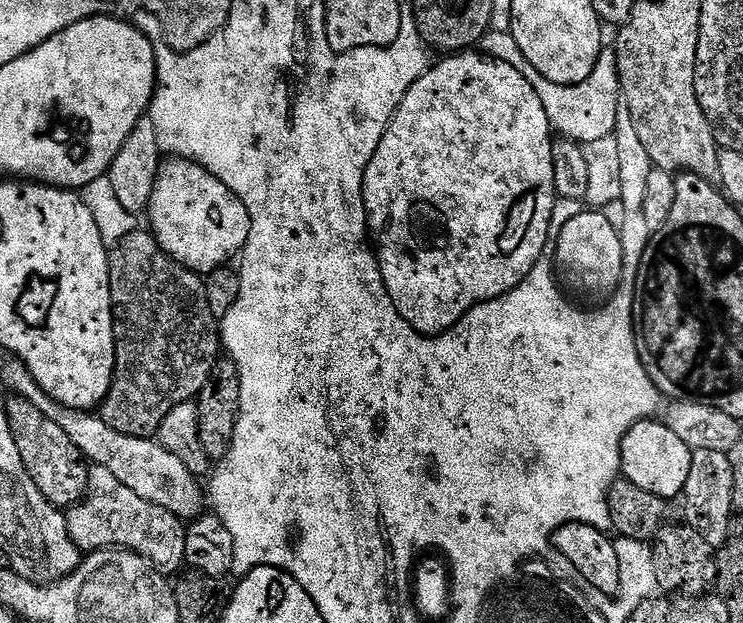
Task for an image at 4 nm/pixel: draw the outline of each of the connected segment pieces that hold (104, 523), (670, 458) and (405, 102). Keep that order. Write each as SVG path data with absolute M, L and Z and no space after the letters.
M97 468L88 469L88 495L75 505L67 513L68 532L72 535L72 541L80 547L81 553L91 554L97 550L108 550L115 546L120 550L137 552L142 559L147 560L153 568L171 574L181 567L185 567L186 561L186 524L181 517L162 506L154 506L154 502L146 502L146 498L138 498L130 486L122 486L118 478L110 474L110 470Z
M656 418L639 420L622 438L620 447L620 470L622 476L634 483L641 490L649 491L658 498L672 502L679 497L686 486L686 478L690 478L692 465L691 448L668 428L667 423L656 421Z
M476 50L448 54L443 59L441 64L440 61L433 63L428 73L418 78L414 86L410 86L406 98L402 98L392 121L382 134L382 142L378 142L378 150L374 150L374 158L370 158L370 166L366 166L364 175L364 209L368 212L368 230L374 241L374 252L378 257L384 285L400 317L421 334L446 332L477 304L497 300L499 296L505 296L517 288L545 255L544 247L547 244L549 247L548 231L552 228L552 211L558 205L552 157L554 133L548 121L546 106L542 106L542 98L538 98L533 81L524 77L516 64L494 60L487 54L479 56Z

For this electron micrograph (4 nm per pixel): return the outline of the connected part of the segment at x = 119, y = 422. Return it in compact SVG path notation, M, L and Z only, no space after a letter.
M151 231L131 232L108 254L108 273L112 287L112 321L116 339L116 368L112 371L112 389L98 415L118 434L152 438L157 435L163 419L192 400L208 384L216 355L221 355L222 341L218 317L206 302L204 280L189 272L171 255L160 249L161 241Z

